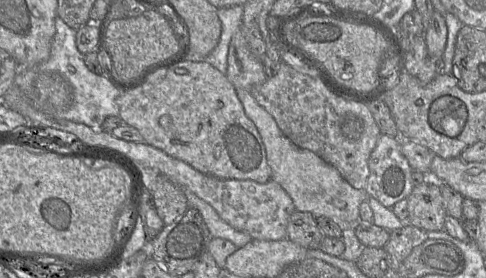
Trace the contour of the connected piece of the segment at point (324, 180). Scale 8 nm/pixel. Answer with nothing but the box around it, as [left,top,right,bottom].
[236,88,368,224]

